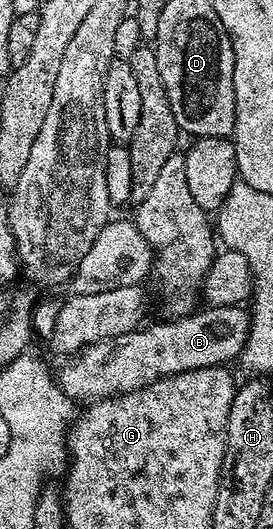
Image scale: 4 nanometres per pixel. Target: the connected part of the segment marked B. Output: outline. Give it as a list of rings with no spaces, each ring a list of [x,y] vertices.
[[[236,305],[204,306],[191,314],[179,318],[170,318],[166,324],[152,324],[149,328],[140,326],[135,331],[128,332],[116,339],[98,341],[84,348],[75,358],[69,359],[68,364],[58,372],[60,389],[73,402],[95,402],[109,400],[121,392],[133,392],[146,384],[153,384],[164,376],[182,374],[199,368],[219,368],[227,365],[227,360],[235,361],[244,351],[248,335],[252,329],[252,318],[247,307]]]

